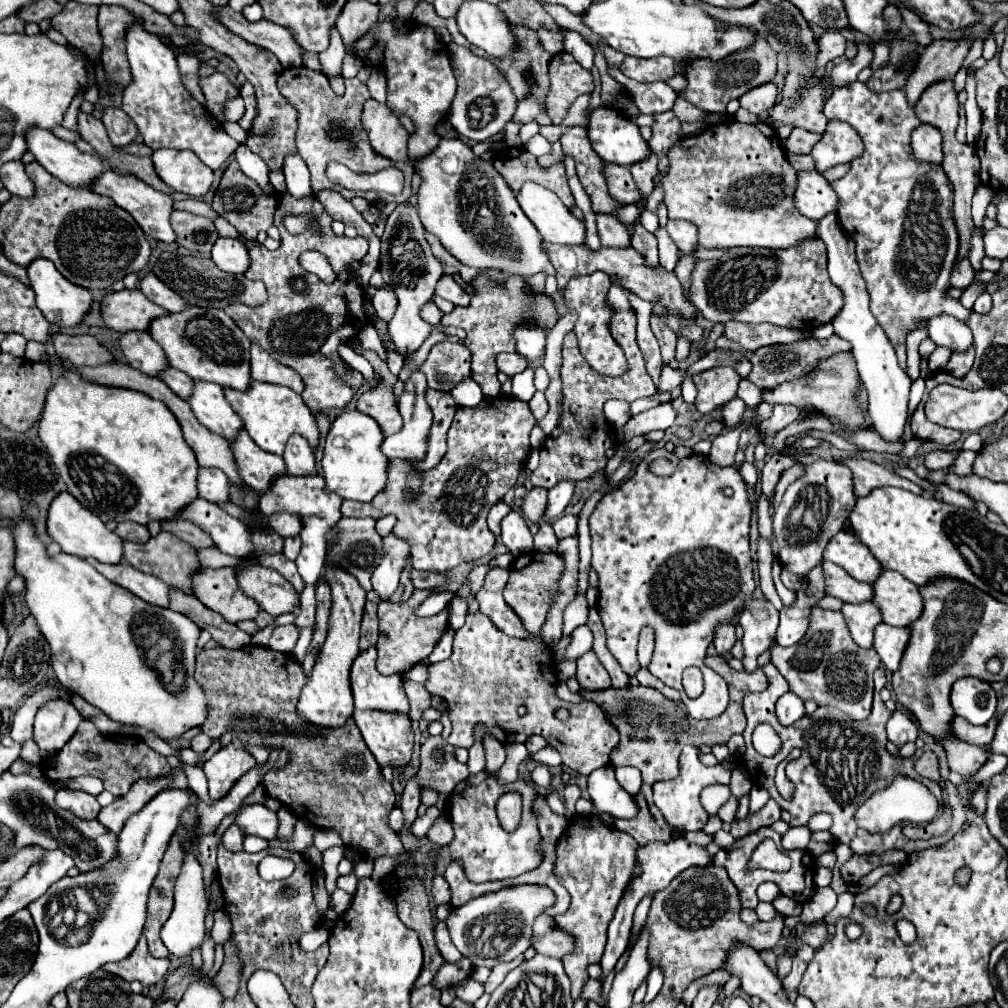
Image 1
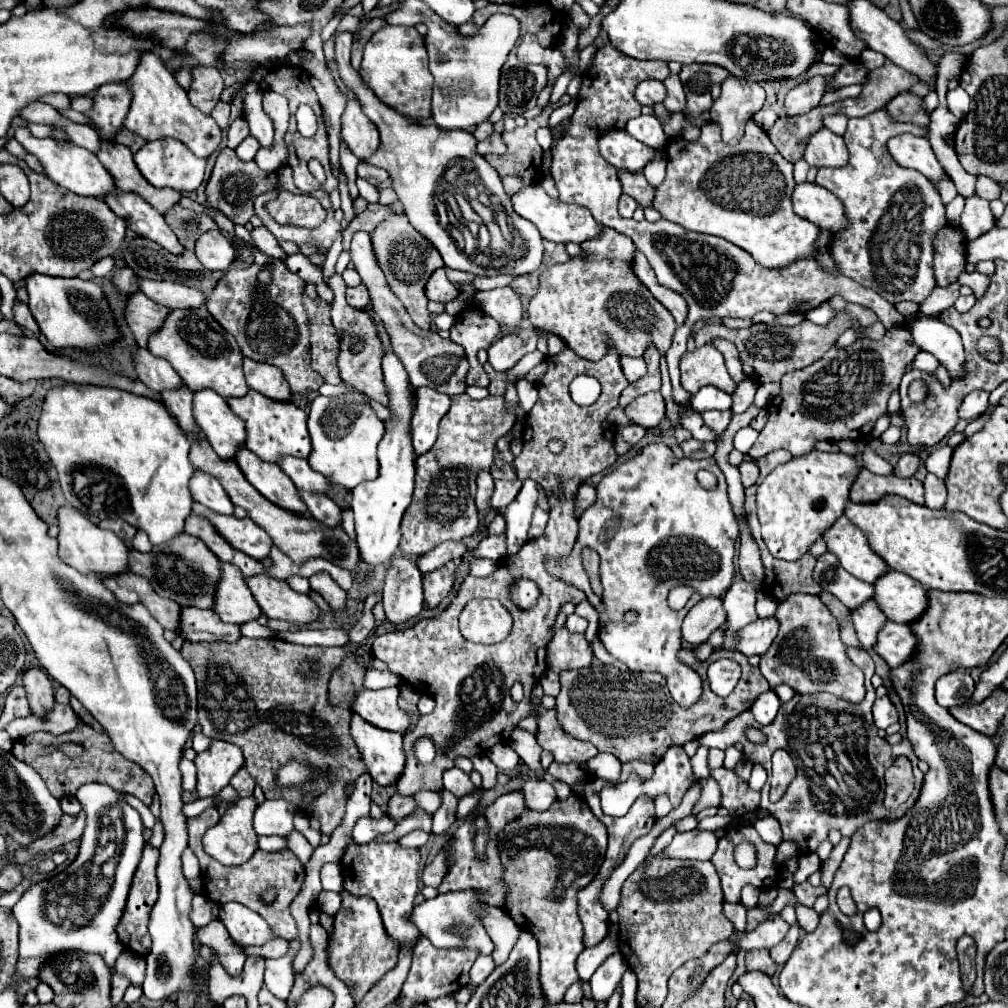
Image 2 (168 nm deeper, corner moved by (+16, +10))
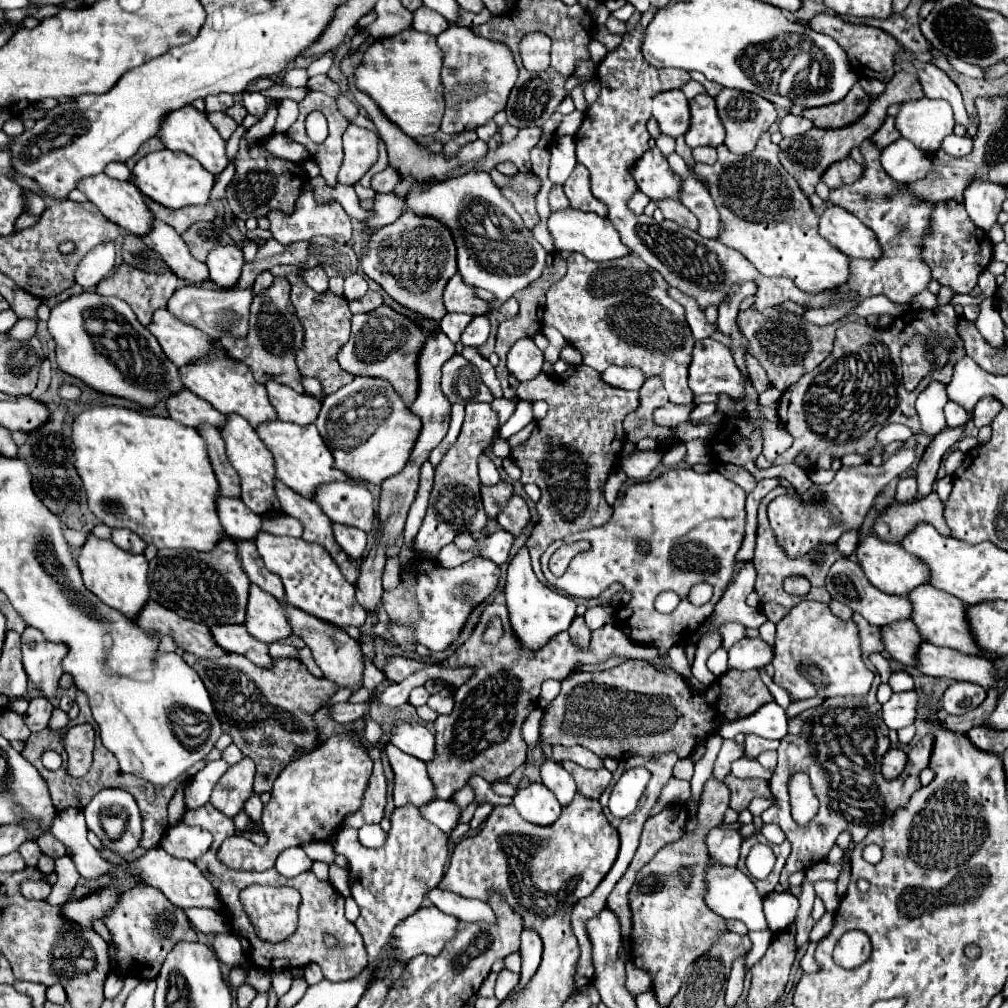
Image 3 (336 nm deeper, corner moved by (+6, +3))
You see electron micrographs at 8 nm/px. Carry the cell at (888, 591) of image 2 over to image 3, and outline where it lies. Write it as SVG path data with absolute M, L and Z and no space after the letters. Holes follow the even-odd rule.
M920 585L912 595L912 605L914 605L914 617L912 621L916 621L918 629L922 629L922 635L934 643L934 645L942 645L942 647L950 647L950 649L956 649L960 653L966 653L966 655L978 655L978 657L986 657L990 661L996 661L1000 659L1002 655L996 655L996 653L986 653L984 649L980 649L980 645L976 643L974 635L972 635L972 629L970 629L970 623L968 623L968 617L966 617L966 609L968 605L964 601L958 601L958 597L950 595L950 593L944 593L932 585Z

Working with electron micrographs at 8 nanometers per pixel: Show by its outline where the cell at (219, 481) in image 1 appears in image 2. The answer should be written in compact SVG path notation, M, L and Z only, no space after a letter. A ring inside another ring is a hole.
M194 470L192 478L190 478L190 492L192 498L200 504L204 504L206 508L218 512L218 514L232 514L234 504L230 502L228 494L224 492L222 484L218 482L218 478L214 478L208 472L202 470Z

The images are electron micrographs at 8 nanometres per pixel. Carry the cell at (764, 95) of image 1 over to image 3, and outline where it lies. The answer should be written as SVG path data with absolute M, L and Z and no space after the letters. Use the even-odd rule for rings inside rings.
M722 89L716 97L716 109L718 109L718 117L726 129L726 141L724 145L736 153L736 155L746 155L754 149L758 137L770 129L770 125L776 121L776 107L754 95L754 93L746 93L746 91L734 91L734 89Z

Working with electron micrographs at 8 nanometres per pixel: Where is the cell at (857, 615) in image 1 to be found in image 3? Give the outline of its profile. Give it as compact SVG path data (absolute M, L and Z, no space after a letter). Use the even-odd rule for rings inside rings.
M898 621L894 625L886 625L882 627L882 637L884 637L886 651L896 661L908 667L916 667L918 649L926 639L920 635L914 621Z

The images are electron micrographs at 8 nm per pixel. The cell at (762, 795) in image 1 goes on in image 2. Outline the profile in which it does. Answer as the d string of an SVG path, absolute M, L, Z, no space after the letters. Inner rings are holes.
M754 766L748 786L752 786L752 790L760 790L764 786L764 782L766 782L766 770L762 766Z

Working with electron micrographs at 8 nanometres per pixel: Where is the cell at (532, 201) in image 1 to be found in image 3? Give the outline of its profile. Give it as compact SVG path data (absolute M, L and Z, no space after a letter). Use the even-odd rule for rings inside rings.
M576 209L556 211L548 219L548 229L554 237L558 251L576 251L588 257L590 261L612 261L630 255L630 249L620 241L620 235L614 225L606 217L598 217L596 213L584 213Z

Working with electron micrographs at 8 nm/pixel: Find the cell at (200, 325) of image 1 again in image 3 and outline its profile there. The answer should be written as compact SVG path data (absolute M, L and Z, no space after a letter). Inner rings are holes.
M216 343L216 349L210 359L202 359L202 361L196 361L194 365L180 367L180 373L182 373L182 381L186 381L186 387L194 395L202 397L204 401L208 401L214 409L218 409L224 415L230 415L230 413L242 415L244 419L248 419L248 423L254 429L278 417L274 407L270 405L266 387L254 381L254 377L250 377L250 369L238 365L238 361L230 361L220 343Z

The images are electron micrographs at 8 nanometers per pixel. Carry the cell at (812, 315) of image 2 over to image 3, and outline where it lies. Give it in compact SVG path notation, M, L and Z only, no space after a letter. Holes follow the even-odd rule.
M868 297L864 299L852 313L860 315L860 317L868 317L868 315L892 315L892 317L898 317L902 311L908 311L910 307L906 305L894 305L890 299L886 297Z

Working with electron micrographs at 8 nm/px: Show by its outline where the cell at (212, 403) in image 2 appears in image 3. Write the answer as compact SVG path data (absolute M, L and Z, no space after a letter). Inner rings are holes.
M228 415L228 423L226 429L222 429L222 437L226 441L226 455L232 463L232 467L238 471L240 481L242 481L242 501L246 503L246 507L250 507L254 513L258 515L268 515L268 513L280 513L280 501L276 497L276 465L274 465L274 457L268 451L268 447L262 443L262 439L258 437L256 429L238 415Z

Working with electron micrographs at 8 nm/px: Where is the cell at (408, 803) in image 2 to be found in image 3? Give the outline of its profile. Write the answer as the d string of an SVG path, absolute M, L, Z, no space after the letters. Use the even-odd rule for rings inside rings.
M436 799L436 801L432 801L430 805L424 805L424 807L420 809L420 813L422 813L424 819L428 819L428 821L434 823L438 829L442 829L446 837L450 837L452 829L458 825L458 819L460 819L462 809L460 809L452 799L446 799L446 801Z

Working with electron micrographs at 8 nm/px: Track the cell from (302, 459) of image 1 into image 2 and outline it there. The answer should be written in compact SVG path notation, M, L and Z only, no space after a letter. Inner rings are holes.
M282 456L280 468L292 478L292 482L302 490L316 490L316 492L328 492L330 484L320 472L314 472L306 460L294 458L294 456Z

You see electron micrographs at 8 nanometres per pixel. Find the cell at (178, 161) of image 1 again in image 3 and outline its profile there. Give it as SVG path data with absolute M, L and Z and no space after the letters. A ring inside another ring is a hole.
M168 149L142 157L134 165L132 175L134 175L134 185L138 187L138 191L144 197L148 197L168 209L182 209L188 205L206 205L208 197L210 197L210 189L214 185L214 175L206 173L206 169L202 169L202 165L198 165L198 161L188 157L186 153L174 153Z

